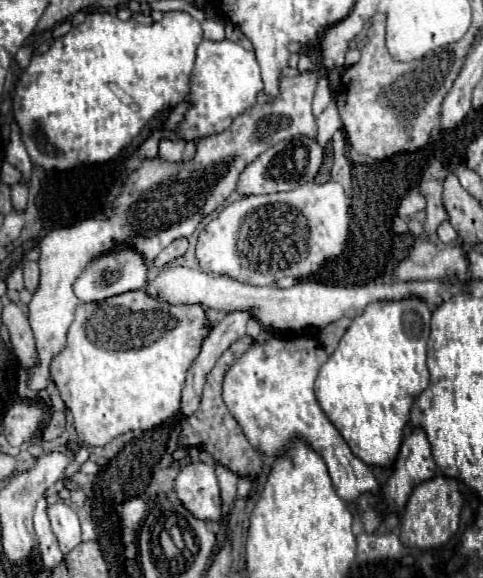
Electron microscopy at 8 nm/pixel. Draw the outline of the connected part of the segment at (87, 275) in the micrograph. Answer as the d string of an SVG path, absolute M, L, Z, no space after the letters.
M115 245L109 253L103 253L101 257L87 263L83 273L77 277L73 291L79 301L91 303L91 301L109 299L113 295L121 295L127 291L143 289L145 285L147 285L147 261L143 259L143 255L129 245Z

